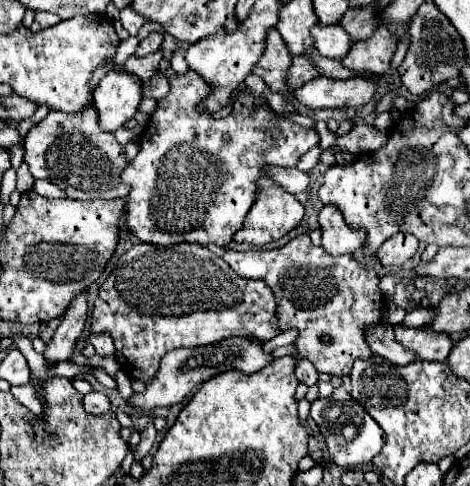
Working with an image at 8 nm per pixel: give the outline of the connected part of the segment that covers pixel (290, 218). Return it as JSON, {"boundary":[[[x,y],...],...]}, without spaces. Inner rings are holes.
{"boundary":[[[263,177],[261,179],[261,193],[257,195],[257,203],[251,207],[249,215],[245,217],[243,227],[237,231],[237,235],[233,237],[235,243],[247,243],[247,245],[255,245],[255,247],[263,247],[271,241],[279,241],[283,235],[287,235],[291,229],[295,229],[301,219],[303,219],[303,205],[297,201],[295,195],[287,193],[283,187],[279,187],[277,183],[273,183],[271,179]]]}

